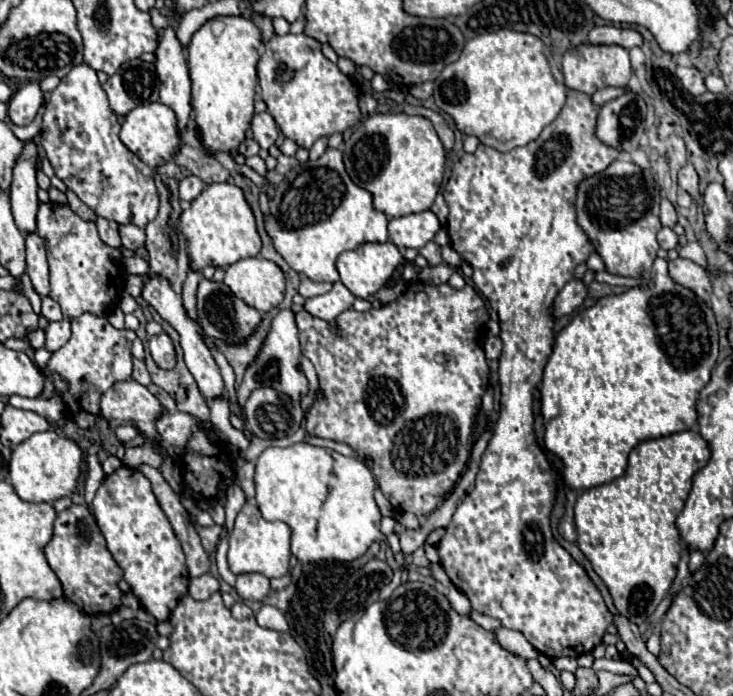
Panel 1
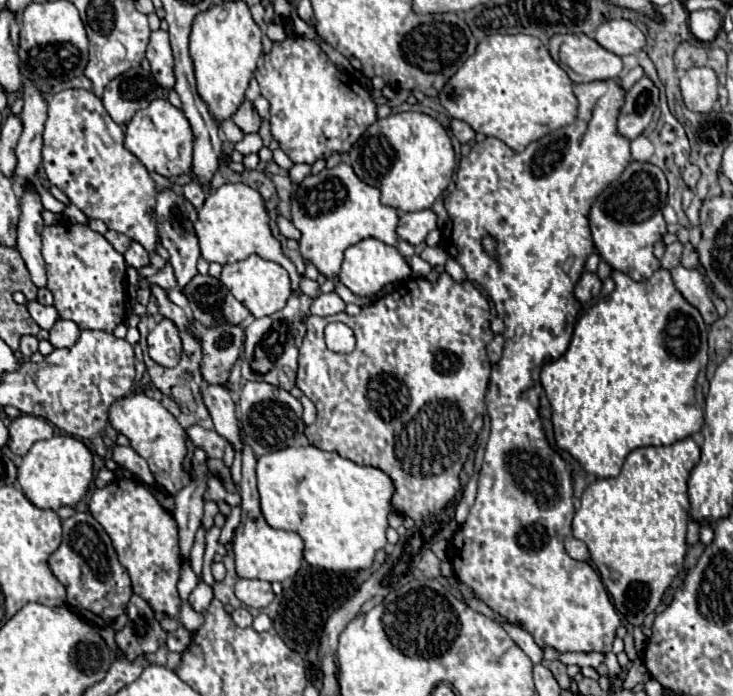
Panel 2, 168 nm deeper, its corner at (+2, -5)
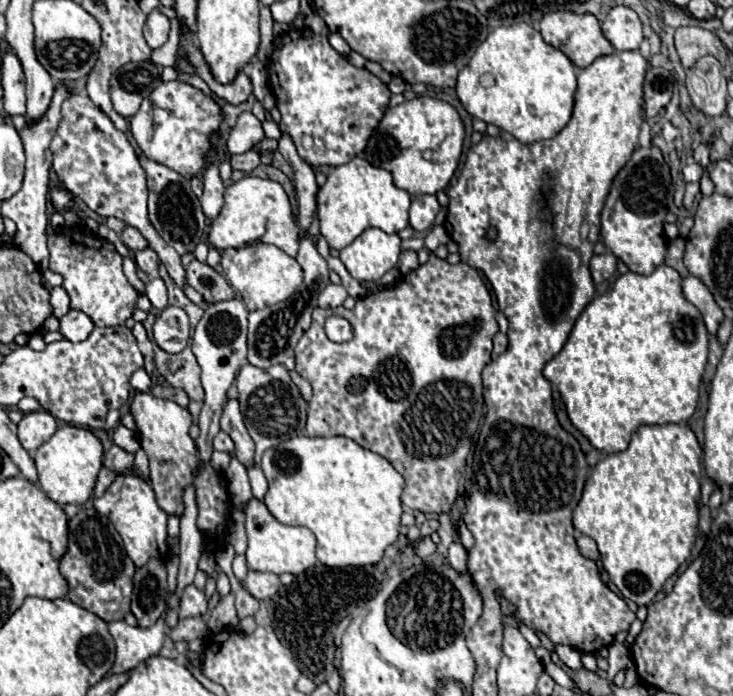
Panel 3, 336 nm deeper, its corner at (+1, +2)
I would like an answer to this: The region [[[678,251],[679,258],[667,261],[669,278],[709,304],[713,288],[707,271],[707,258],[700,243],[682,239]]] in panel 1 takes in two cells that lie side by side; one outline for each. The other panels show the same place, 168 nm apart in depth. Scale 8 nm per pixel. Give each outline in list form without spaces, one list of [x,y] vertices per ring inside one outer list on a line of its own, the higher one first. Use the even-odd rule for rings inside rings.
[[[682,239],[680,246],[678,246],[679,257],[687,258],[687,260],[692,260],[698,266],[702,266],[707,269],[708,263],[705,256],[704,250],[697,241],[689,242]]]
[[[682,257],[668,260],[667,263],[668,275],[672,281],[692,290],[701,301],[709,304],[713,288],[707,269]]]

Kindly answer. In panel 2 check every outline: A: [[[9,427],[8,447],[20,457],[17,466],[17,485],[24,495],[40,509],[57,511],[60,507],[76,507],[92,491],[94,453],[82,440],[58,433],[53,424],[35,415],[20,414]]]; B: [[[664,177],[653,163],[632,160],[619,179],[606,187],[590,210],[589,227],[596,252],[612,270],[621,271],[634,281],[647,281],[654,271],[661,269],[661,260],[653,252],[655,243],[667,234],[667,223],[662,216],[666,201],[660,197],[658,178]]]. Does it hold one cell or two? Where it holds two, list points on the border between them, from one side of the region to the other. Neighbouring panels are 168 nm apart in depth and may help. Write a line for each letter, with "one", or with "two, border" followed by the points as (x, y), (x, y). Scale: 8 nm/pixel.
A: two, border (57, 432), (49, 438), (38, 440), (20, 457)
B: one

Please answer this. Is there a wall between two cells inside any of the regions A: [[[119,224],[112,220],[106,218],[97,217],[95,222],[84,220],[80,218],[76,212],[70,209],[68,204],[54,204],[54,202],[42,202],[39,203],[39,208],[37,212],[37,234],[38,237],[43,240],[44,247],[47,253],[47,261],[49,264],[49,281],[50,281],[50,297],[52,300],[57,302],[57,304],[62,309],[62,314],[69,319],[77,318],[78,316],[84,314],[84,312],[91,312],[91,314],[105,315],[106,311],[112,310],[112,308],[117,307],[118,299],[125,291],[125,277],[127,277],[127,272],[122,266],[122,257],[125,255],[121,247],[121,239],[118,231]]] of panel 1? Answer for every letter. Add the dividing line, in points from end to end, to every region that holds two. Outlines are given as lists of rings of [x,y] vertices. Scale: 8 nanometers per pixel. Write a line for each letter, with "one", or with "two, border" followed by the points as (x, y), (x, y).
A: two, border (95, 222), (98, 236), (107, 245), (121, 249)

